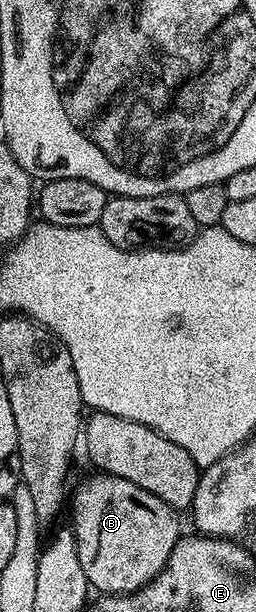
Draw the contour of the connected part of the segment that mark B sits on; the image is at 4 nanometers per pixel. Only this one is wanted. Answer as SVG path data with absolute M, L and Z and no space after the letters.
M101 472L95 473L95 478L90 478L82 487L79 488L75 498L73 495L72 504L74 502L74 523L72 529L74 532L74 539L78 541L78 555L80 556L80 564L84 568L86 578L90 581L91 587L95 591L101 592L103 595L108 594L134 594L136 591L147 586L154 580L159 572L168 564L168 560L172 556L172 552L176 548L180 537L178 531L178 518L173 506L169 506L164 500L160 500L160 496L152 496L152 492L148 492L144 488L140 488L136 484L132 484L132 480L124 480L120 476L112 476L111 474L103 474Z

